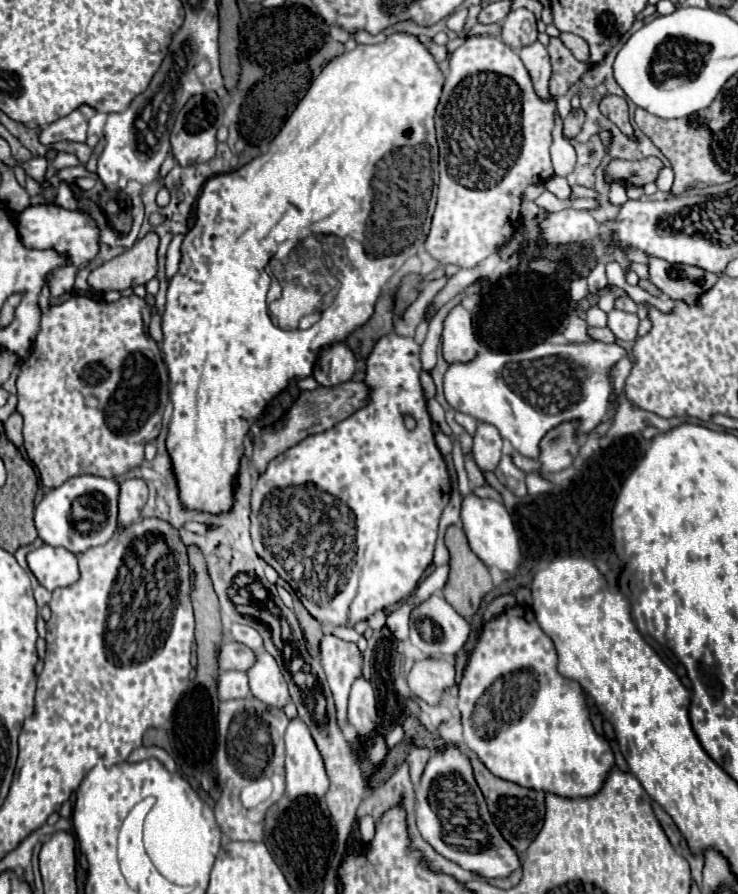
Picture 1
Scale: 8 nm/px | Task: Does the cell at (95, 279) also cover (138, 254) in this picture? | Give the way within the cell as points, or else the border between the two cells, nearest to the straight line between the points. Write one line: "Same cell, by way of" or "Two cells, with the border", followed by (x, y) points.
Same cell, by way of (115, 266)

